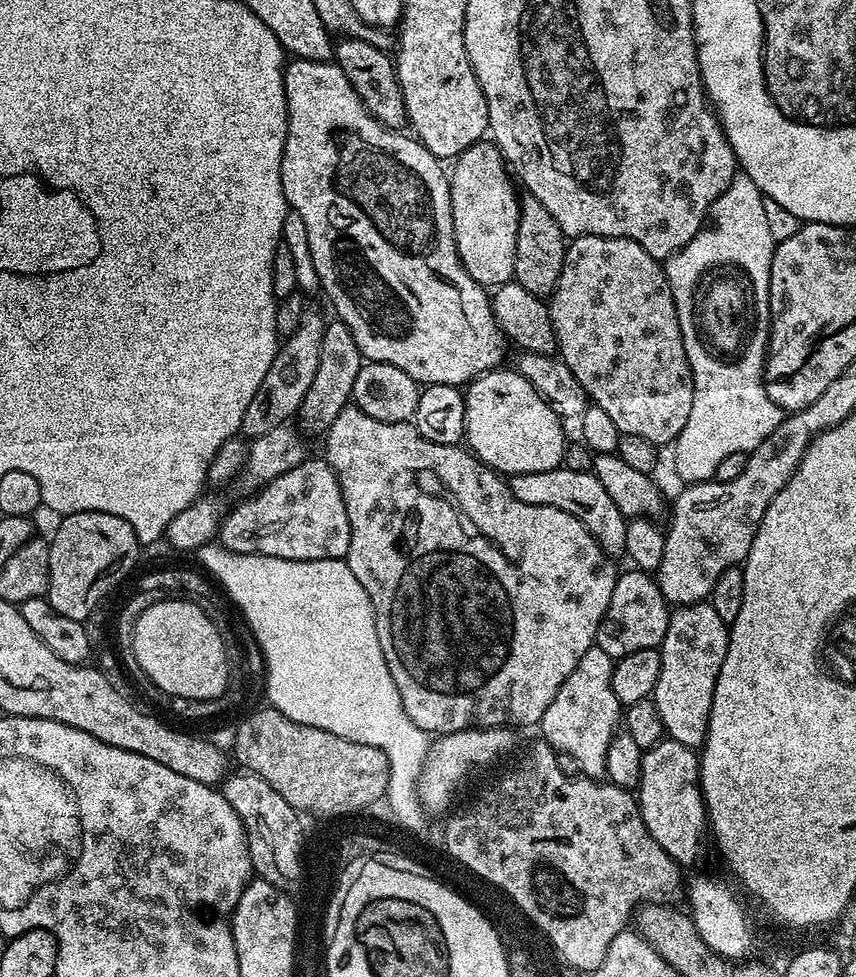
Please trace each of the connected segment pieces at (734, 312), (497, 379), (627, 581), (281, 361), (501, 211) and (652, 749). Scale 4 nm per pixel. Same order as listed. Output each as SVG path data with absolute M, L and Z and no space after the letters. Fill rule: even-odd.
M737 171L736 177L730 182L726 191L713 204L708 205L708 219L704 221L704 225L698 230L698 234L694 234L694 238L690 238L690 242L686 242L686 246L682 246L682 250L678 250L662 264L670 286L670 294L674 298L674 306L678 314L678 326L682 330L682 342L686 346L686 358L690 362L692 381L694 382L694 406L690 406L690 418L686 418L686 426L682 426L682 434L678 434L678 438L674 442L676 472L684 479L685 485L701 484L704 480L713 479L722 460L730 454L753 452L759 444L766 442L766 438L770 438L770 434L774 434L774 430L778 430L778 426L786 415L784 409L779 408L768 397L764 385L764 358L768 351L768 326L770 323L768 315L770 262L777 245L774 238L770 236L769 224L766 222L764 198L765 196L758 190L758 186L754 186L751 178L744 172Z
M508 366L493 368L470 381L463 394L466 406L464 440L472 455L485 466L511 478L563 465L566 439L560 425L561 417L523 374Z
M621 571L617 575L614 594L610 594L610 606L606 606L606 614L600 619L596 635L595 647L606 650L606 654L613 658L634 654L637 650L659 648L668 629L670 605L660 585L649 573L631 571Z
M307 308L300 313L300 327L297 331L279 345L270 370L266 370L266 378L262 378L262 386L258 386L258 394L254 394L250 407L246 409L242 425L245 437L261 436L266 434L266 430L274 430L274 426L291 421L299 413L306 398L306 390L310 390L310 382L314 382L314 374L318 374L318 353L322 351L326 316L316 308Z
M492 142L470 145L462 155L455 157L452 166L448 185L450 186L454 242L458 250L458 258L462 262L462 266L466 266L466 274L470 274L470 278L474 278L474 282L478 282L485 290L495 290L501 284L509 283L516 274L514 258L518 242L521 202L521 197L516 196L517 185L506 167L506 161L500 153L500 149Z
M663 738L643 749L640 786L635 789L642 822L650 830L650 838L670 854L681 866L692 864L700 856L700 839L709 835L708 812L700 792L700 758L697 749L682 746L682 742Z

